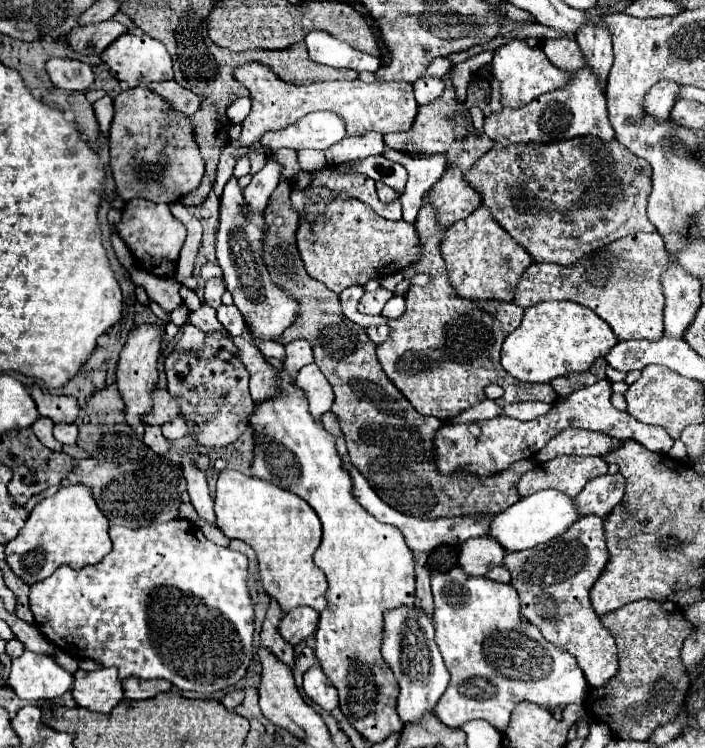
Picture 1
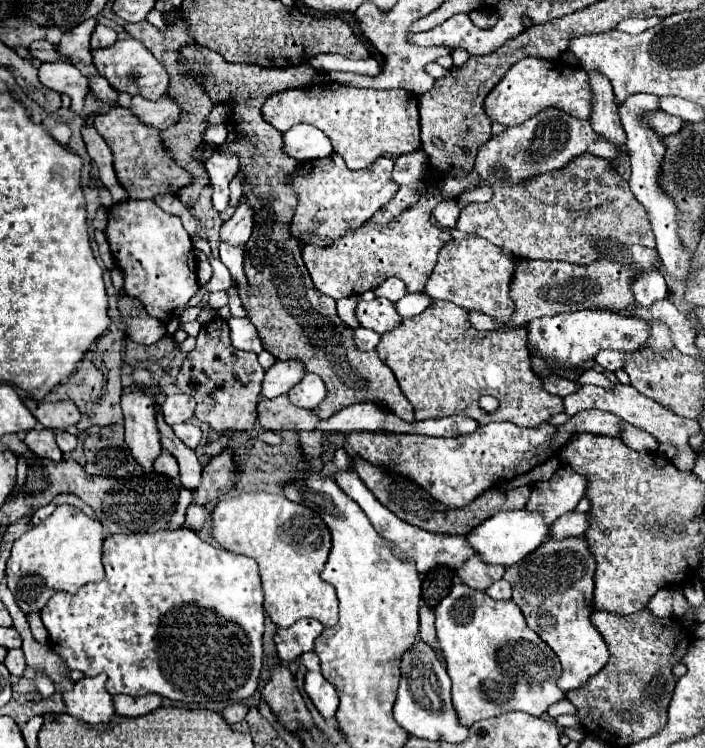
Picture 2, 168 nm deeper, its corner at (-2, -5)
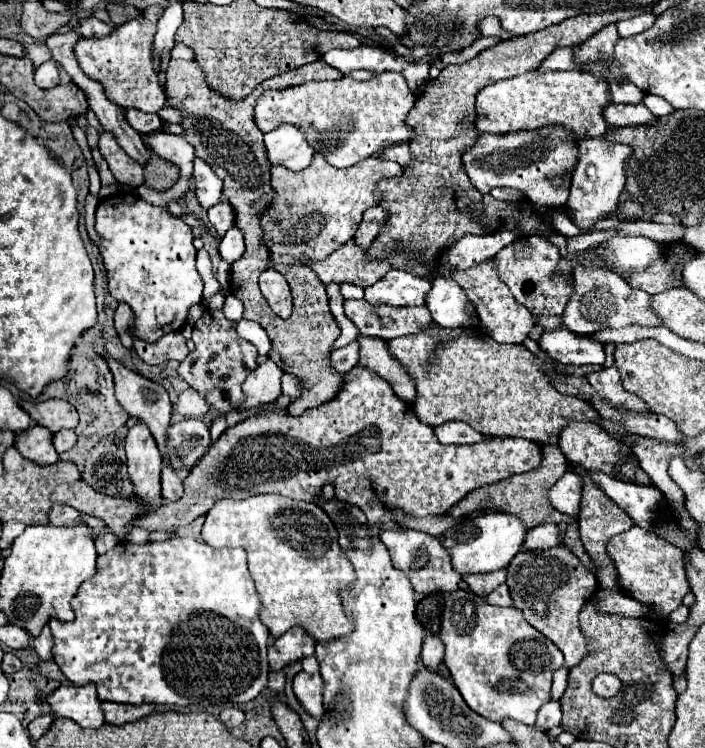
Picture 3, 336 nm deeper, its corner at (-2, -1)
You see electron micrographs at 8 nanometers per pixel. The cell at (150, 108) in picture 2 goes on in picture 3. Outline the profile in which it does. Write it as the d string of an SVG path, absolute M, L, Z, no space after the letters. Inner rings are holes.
M126 110L126 116L128 116L128 124L132 124L138 134L156 132L156 130L160 130L160 124L162 124L158 114L146 114L140 110Z

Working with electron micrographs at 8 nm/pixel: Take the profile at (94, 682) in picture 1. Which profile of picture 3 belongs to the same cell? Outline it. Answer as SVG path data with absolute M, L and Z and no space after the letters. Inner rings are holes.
M62 684L52 694L48 694L46 700L56 716L70 718L82 728L100 728L104 724L104 714L100 710L100 700L94 684L86 686Z

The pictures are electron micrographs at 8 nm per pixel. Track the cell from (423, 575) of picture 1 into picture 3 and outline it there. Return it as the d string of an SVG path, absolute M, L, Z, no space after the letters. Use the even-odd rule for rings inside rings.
M426 634L424 646L422 646L422 664L428 670L436 672L440 662L442 662L442 658L444 658L444 644L442 644L442 640L436 634Z

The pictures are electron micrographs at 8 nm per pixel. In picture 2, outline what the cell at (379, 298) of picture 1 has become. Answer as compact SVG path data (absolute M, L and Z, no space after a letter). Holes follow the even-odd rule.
M374 298L370 302L358 302L356 318L364 328L376 330L380 334L396 328L402 322L394 304L388 302L386 298Z

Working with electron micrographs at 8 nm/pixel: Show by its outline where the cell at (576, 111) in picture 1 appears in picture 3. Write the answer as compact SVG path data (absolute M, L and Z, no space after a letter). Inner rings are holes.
M546 126L532 132L512 132L504 136L480 134L476 144L462 154L462 168L468 174L474 188L482 194L492 188L518 188L532 204L540 206L566 206L568 190L552 184L560 174L570 174L576 166L578 148L574 146L572 134L560 126Z

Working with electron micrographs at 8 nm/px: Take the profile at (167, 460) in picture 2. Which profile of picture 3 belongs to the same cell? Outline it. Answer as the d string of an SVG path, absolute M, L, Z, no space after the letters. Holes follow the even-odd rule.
M164 464L162 468L162 496L168 502L178 502L182 496L182 480L168 464Z

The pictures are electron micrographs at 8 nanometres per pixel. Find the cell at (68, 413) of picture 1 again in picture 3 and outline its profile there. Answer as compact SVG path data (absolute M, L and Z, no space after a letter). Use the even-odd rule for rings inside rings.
M46 400L46 402L20 402L22 410L30 414L30 418L48 428L50 432L58 432L62 428L76 428L78 412L66 400Z

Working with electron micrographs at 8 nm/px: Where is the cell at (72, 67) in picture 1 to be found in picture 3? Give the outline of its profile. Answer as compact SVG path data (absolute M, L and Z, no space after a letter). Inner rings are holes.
M54 60L44 62L42 66L36 68L34 72L34 80L40 88L54 88L60 84L60 76L58 76L58 66L54 64Z

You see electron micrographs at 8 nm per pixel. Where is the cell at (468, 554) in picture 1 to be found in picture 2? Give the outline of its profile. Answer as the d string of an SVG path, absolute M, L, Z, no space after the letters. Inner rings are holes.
M474 554L468 562L464 562L464 566L456 570L456 574L464 584L476 590L486 590L492 582L504 576L504 566L492 566L488 562L480 562L480 556Z

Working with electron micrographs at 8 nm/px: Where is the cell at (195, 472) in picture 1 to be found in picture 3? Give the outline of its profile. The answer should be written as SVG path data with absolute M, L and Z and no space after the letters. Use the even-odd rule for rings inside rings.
M102 338L96 340L92 346L94 346L94 350L96 350L96 352L108 362L108 366L110 366L110 372L112 372L112 376L114 376L114 386L116 386L116 400L120 402L120 406L122 406L130 416L138 416L142 422L146 422L146 426L150 428L150 432L152 432L152 436L154 436L158 448L160 448L162 452L166 452L166 444L168 444L168 440L166 440L166 430L168 430L168 426L170 426L172 404L170 404L168 392L164 390L164 386L150 382L148 378L144 378L144 376L140 376L140 374L128 370L124 364L120 364L120 362L114 360L114 358L110 358L110 354L108 354L106 348L104 348Z

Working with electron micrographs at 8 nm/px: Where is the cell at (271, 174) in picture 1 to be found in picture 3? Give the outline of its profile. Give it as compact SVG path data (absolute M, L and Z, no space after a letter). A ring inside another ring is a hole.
M232 226L224 234L224 238L220 240L218 252L220 252L220 258L226 260L226 262L230 262L230 264L236 262L244 254L244 236L242 236L242 232L236 226Z

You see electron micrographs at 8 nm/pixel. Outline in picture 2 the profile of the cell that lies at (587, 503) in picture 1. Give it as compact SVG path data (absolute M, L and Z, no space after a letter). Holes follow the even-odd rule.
M572 510L564 516L560 516L554 526L552 526L552 536L554 538L568 538L568 536L584 536L584 532L590 526L590 514L588 512L578 512Z

